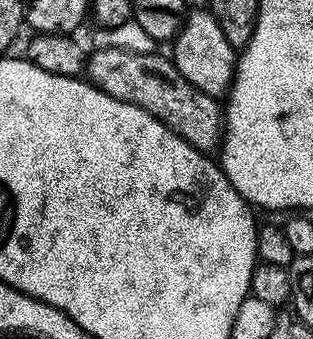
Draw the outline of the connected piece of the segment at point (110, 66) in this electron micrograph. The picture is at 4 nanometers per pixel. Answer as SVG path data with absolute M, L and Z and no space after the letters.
M101 46L89 53L86 74L93 86L118 100L150 112L150 116L166 124L166 128L189 142L195 150L212 152L221 145L224 128L221 103L194 88L194 84L190 84L190 80L178 72L171 57L164 55L163 58L159 52L143 54L126 48Z

